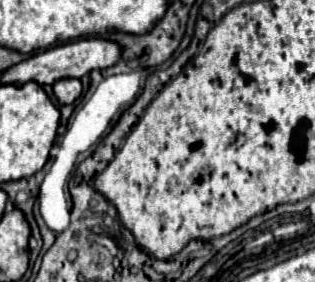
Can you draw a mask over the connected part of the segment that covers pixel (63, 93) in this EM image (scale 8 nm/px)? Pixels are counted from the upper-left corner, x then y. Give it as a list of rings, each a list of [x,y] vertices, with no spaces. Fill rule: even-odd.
[[[60,79],[54,83],[54,95],[62,105],[74,103],[82,95],[80,79]]]

